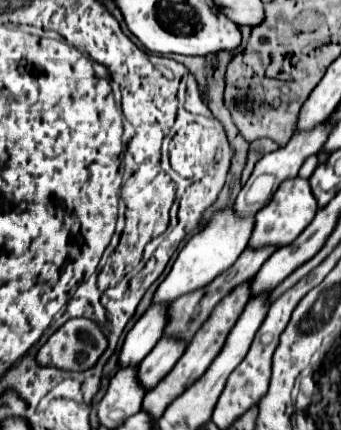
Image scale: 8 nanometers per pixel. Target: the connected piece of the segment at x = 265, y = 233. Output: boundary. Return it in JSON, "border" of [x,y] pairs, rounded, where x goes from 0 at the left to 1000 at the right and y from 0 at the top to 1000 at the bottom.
{"border":[[[868,409],[850,414],[845,423],[827,423],[809,442],[809,451],[798,456],[798,474],[774,479],[774,488],[762,488],[762,498],[751,498],[751,521],[727,563],[727,577],[757,581],[757,577],[780,577],[780,572],[845,572],[845,563],[862,563],[886,535],[915,516],[921,498],[927,498],[933,479],[927,465],[909,447],[909,428],[903,419]]]}

